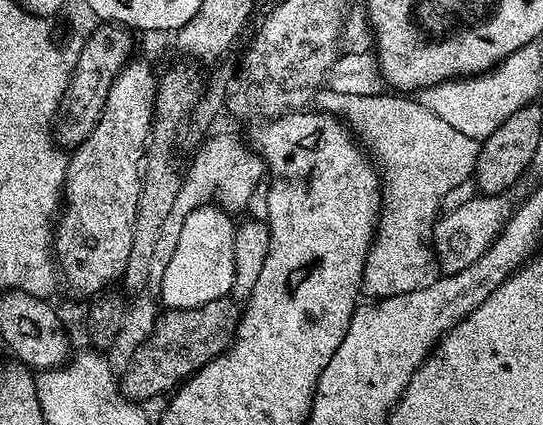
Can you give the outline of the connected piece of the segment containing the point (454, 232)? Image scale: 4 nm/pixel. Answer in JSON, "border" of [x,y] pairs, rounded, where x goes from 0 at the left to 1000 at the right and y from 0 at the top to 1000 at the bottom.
{"border":[[[878,454],[856,482],[821,499],[814,511],[801,518],[801,602],[808,616],[808,633],[816,647],[840,647],[849,633],[871,624],[878,605],[886,605],[901,586],[926,534],[941,518],[945,504],[943,461],[891,459]]]}

